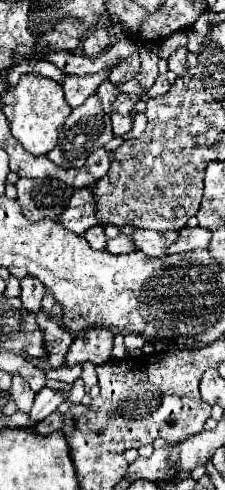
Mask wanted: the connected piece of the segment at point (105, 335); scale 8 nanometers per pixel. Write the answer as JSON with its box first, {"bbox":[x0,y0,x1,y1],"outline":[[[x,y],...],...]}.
{"bbox":[66,328,114,366],"outline":[[[92,328],[80,332],[66,354],[66,366],[84,362],[92,362],[98,366],[108,362],[112,356],[112,342],[114,332],[110,328]]]}

